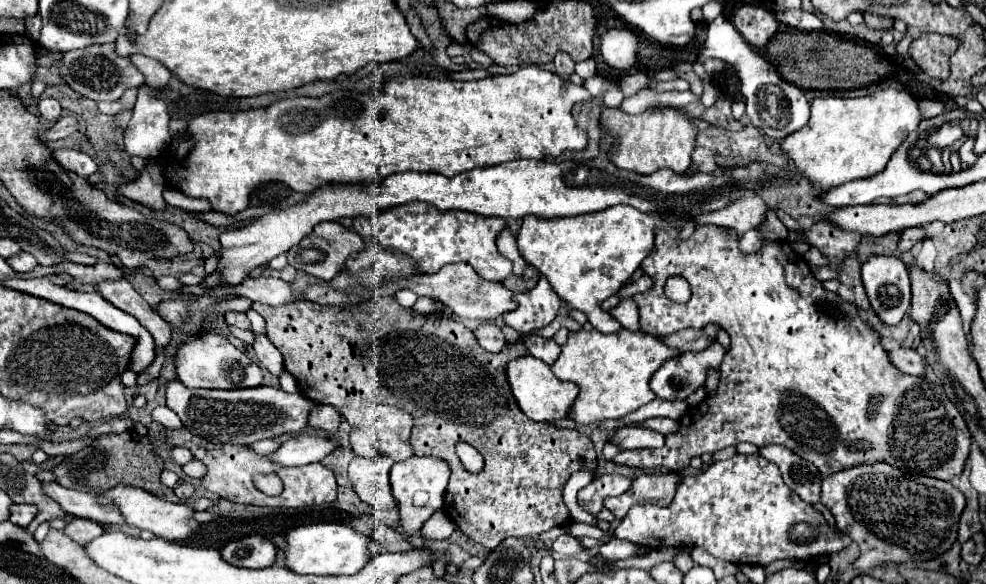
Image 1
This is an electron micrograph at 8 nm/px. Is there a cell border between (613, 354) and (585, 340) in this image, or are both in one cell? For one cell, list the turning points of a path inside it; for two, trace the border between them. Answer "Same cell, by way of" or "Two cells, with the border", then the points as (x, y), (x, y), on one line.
Same cell, by way of (593, 343), (583, 346)

